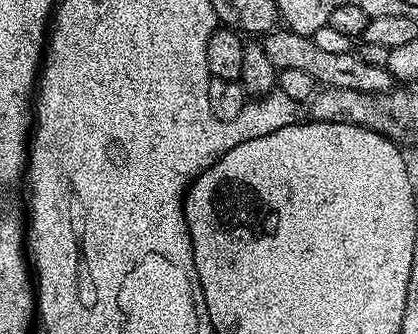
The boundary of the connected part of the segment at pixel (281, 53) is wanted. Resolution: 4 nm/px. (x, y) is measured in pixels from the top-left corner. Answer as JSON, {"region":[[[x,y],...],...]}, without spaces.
{"region":[[[285,27],[265,34],[264,48],[275,70],[304,71],[306,74],[312,75],[312,79],[319,86],[328,89],[360,91],[361,93],[388,93],[396,85],[394,77],[390,74],[387,66],[364,63],[362,57],[359,57],[357,52],[354,51],[349,53],[324,51],[320,47],[316,47],[313,37],[296,35]]]}

